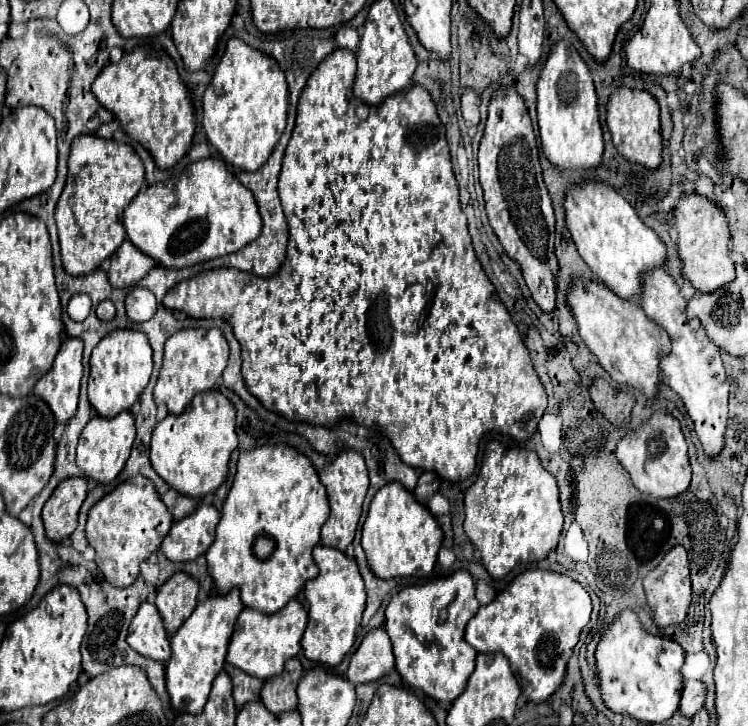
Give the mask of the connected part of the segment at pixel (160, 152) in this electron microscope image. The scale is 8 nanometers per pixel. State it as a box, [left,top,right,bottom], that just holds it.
[93,47,195,169]

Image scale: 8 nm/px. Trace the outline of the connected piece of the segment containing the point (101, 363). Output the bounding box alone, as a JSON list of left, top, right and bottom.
[89,329,153,417]

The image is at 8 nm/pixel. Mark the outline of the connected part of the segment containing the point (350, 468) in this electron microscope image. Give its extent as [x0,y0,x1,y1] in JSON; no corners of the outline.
[319,451,369,551]

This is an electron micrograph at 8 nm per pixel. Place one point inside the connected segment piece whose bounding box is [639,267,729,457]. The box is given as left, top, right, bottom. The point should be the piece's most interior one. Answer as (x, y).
(694, 368)

